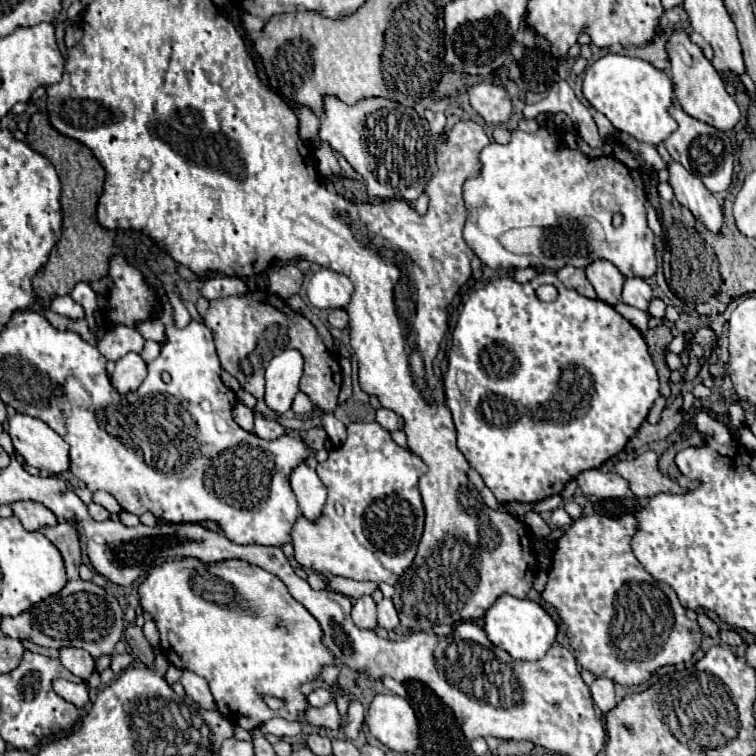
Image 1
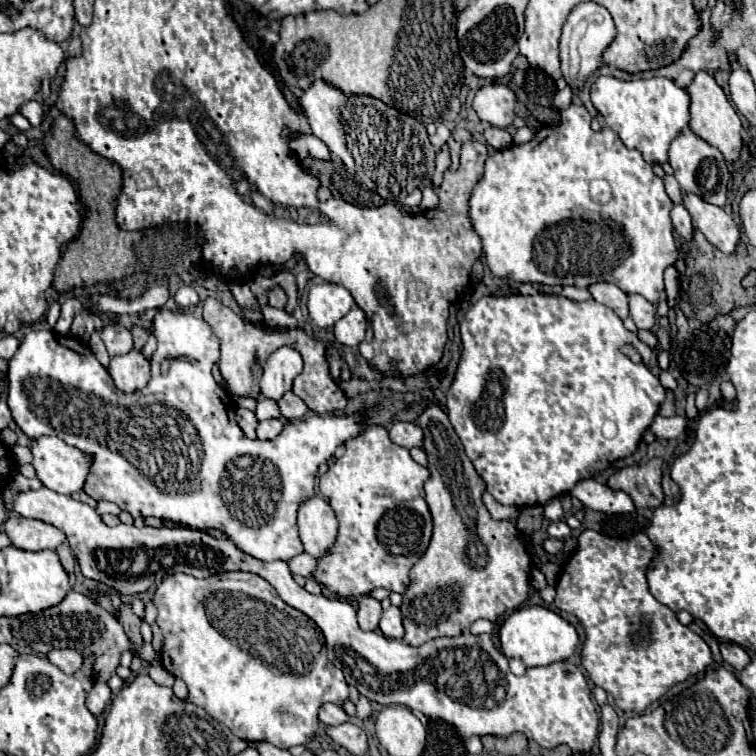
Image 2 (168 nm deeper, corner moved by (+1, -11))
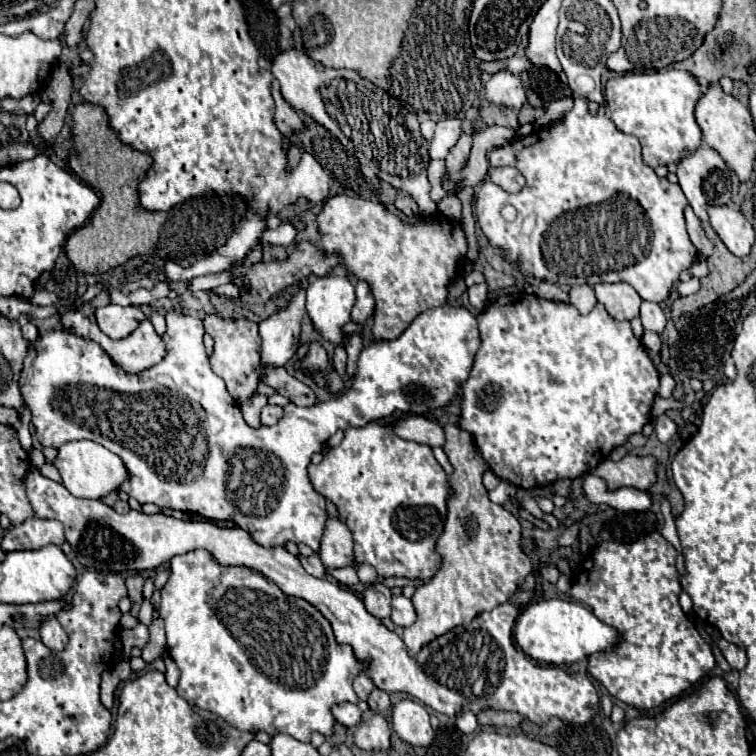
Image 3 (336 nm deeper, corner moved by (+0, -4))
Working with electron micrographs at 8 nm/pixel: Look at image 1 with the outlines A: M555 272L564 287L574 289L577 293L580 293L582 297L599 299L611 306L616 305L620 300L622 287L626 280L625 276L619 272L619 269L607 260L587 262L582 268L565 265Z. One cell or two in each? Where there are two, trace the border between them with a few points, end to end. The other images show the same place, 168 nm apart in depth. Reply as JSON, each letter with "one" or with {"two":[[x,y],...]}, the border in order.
{"A":{"two":[[583,267],[586,279],[598,298]]}}

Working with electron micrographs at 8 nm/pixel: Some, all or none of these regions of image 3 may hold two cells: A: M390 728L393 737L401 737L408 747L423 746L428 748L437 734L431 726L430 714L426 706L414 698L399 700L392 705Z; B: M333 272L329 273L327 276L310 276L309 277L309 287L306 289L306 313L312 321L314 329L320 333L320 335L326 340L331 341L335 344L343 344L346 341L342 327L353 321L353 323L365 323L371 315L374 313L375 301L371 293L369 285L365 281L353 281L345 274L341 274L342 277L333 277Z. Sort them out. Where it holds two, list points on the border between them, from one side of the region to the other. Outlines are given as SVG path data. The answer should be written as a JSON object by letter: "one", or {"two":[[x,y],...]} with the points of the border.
{"A":"one","B":{"two":[[354,281],[355,301],[350,311],[350,318],[352,320]]}}

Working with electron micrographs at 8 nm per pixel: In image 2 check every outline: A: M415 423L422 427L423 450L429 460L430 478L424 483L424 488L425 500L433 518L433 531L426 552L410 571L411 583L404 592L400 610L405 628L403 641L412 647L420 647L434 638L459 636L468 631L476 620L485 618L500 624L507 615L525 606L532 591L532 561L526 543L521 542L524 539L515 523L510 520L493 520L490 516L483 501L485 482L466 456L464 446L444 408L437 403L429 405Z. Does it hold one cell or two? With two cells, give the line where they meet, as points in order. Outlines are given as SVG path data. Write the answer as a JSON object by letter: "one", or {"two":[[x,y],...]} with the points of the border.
{"A":"one"}

